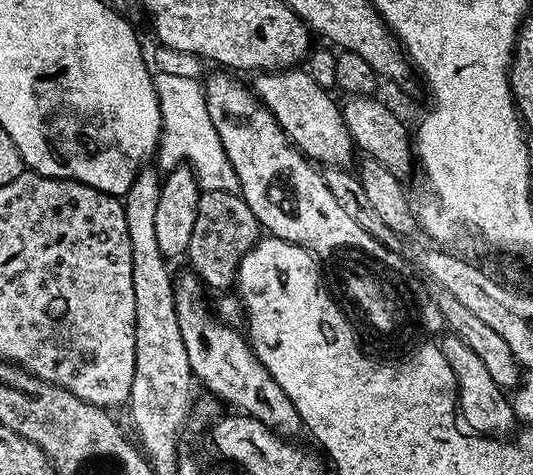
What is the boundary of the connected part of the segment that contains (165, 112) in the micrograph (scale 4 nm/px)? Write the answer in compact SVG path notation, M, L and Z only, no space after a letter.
M158 72L152 77L154 91L158 98L161 118L159 144L155 156L156 169L170 173L178 169L184 159L189 160L190 169L195 171L195 178L202 191L225 191L238 193L239 181L233 166L225 155L217 130L209 116L208 104L204 98L202 83L191 76L177 72Z

